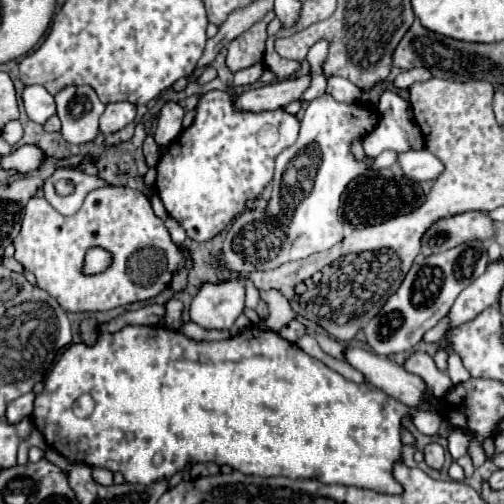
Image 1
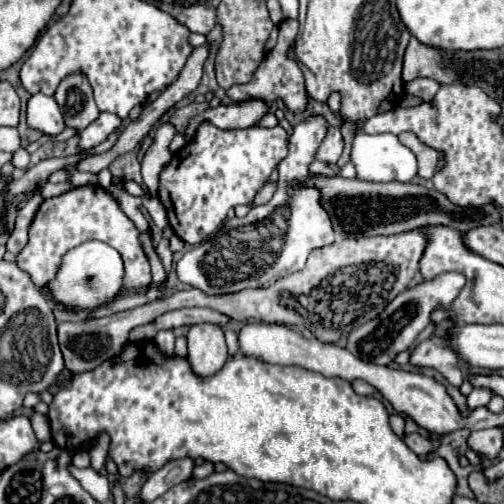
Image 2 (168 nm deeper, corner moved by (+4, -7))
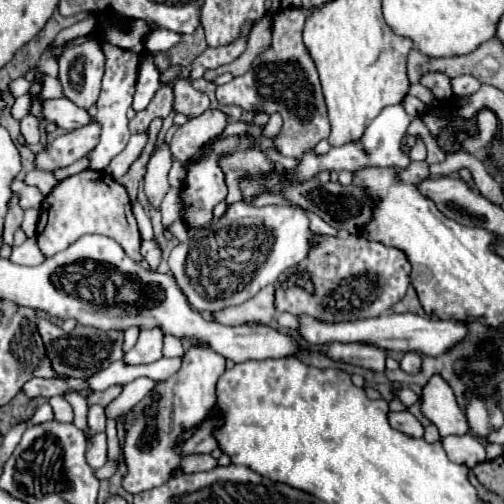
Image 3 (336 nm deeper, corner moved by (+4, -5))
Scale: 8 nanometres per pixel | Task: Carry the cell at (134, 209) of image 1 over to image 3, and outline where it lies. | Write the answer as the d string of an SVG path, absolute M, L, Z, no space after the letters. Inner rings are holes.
M81 172L69 176L63 182L59 182L41 204L37 242L47 258L65 250L69 244L73 244L85 234L109 236L127 252L129 258L137 262L141 260L141 236L137 230L135 216L131 212L127 190L107 172Z

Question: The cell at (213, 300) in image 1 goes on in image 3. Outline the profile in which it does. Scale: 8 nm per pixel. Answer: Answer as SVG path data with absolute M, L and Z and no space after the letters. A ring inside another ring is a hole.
M193 344L191 350L185 352L183 364L181 368L175 372L175 376L157 382L157 386L151 390L149 398L141 398L133 408L131 408L131 416L133 422L127 428L125 440L123 440L123 456L125 456L125 466L127 466L127 474L123 478L123 488L131 494L139 494L143 490L151 490L155 486L165 484L175 470L181 470L183 474L193 474L193 472L205 472L217 466L217 460L211 454L181 454L181 438L179 434L183 434L185 430L191 430L195 426L199 426L211 412L213 406L217 402L217 394L215 394L215 386L219 376L225 372L225 358L217 352L213 352L209 346L199 346Z

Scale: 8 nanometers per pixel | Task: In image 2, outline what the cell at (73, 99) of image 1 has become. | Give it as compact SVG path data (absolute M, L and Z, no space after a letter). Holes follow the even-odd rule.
M79 72L67 76L59 84L55 92L55 100L65 116L65 126L75 128L77 132L85 130L99 116L99 108L93 100L91 86L87 78Z

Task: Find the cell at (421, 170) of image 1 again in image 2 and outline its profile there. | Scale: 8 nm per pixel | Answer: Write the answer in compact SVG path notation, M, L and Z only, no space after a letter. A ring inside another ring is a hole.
M359 132L353 140L353 152L351 162L357 168L357 178L371 180L371 182L411 182L417 176L417 158L415 154L403 146L395 134L375 134L369 136L365 132Z

